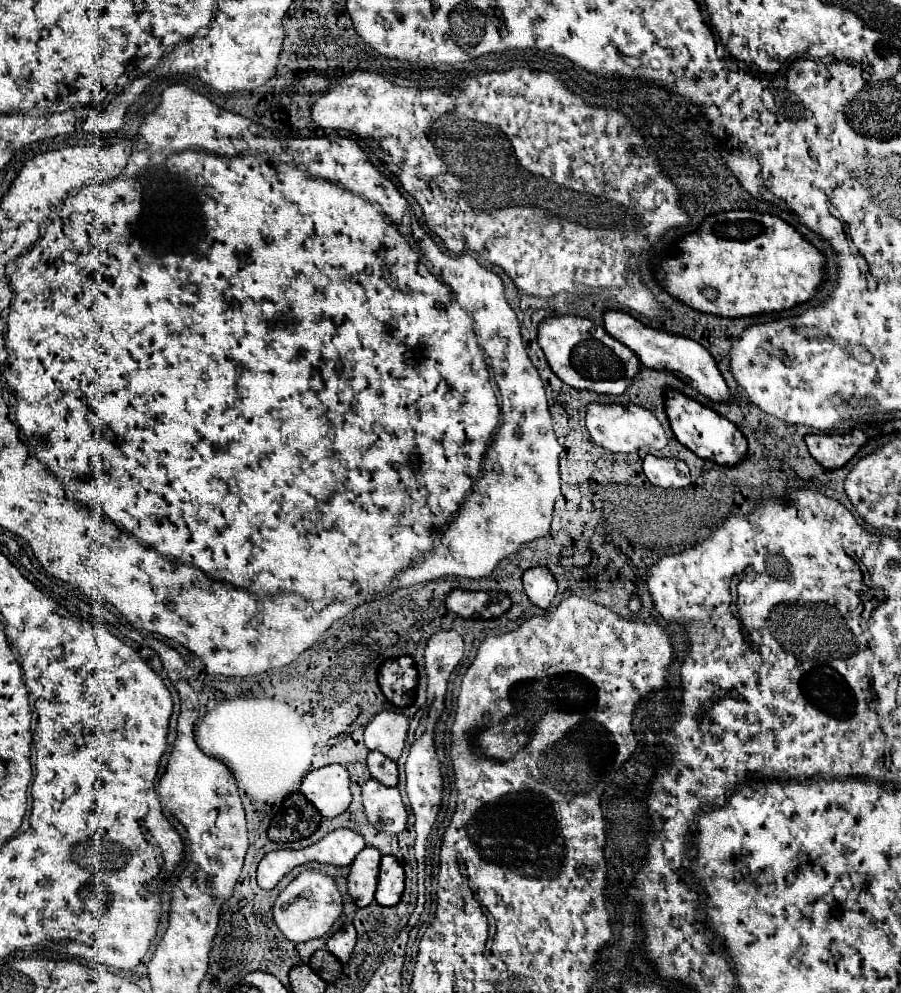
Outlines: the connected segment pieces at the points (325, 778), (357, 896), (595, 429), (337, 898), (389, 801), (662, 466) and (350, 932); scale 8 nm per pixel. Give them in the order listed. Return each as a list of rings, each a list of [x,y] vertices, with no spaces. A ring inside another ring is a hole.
[[[327,765],[305,775],[301,793],[319,809],[323,817],[337,817],[351,803],[349,771],[343,765]]]
[[[365,847],[351,863],[347,885],[357,907],[367,907],[373,903],[379,879],[379,863],[381,853],[375,847]]]
[[[589,403],[587,405],[587,431],[599,443],[601,447],[613,451],[613,453],[631,453],[641,447],[651,447],[651,449],[663,449],[667,445],[665,431],[657,417],[641,407],[641,405],[619,405],[619,403]]]
[[[313,869],[313,871],[303,871],[285,887],[285,891],[281,891],[273,907],[273,917],[277,927],[283,931],[283,935],[289,941],[301,943],[323,937],[331,929],[331,925],[339,919],[341,911],[343,911],[343,897],[335,881],[327,873]]]
[[[375,779],[363,785],[367,819],[385,833],[401,833],[407,825],[407,809],[397,787],[385,787]]]
[[[645,455],[643,471],[647,479],[657,487],[687,487],[691,483],[689,467],[675,457],[669,459],[669,457]]]
[[[345,923],[337,933],[331,935],[327,941],[327,949],[341,961],[345,963],[351,957],[351,951],[355,947],[355,927],[353,923]]]

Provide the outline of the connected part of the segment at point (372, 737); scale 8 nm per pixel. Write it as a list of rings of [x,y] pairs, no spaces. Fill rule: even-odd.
[[[381,711],[365,727],[365,745],[371,751],[381,751],[389,759],[397,761],[409,729],[409,719],[399,711]]]

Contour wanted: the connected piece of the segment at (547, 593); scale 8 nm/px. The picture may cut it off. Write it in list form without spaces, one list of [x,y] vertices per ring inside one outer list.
[[[543,565],[527,569],[523,573],[523,587],[525,587],[527,597],[535,605],[539,605],[541,609],[549,609],[549,605],[551,605],[555,593],[557,593],[557,581],[555,581],[555,577]]]

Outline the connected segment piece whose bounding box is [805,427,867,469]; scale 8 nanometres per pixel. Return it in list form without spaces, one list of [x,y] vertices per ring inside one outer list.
[[[857,427],[845,435],[807,435],[805,443],[817,463],[827,469],[843,467],[867,441],[867,437],[855,437]]]

